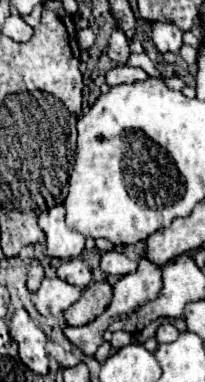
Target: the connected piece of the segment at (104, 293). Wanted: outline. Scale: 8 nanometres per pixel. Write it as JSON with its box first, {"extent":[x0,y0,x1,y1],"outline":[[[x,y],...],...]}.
{"extent":[66,282,112,326],"outline":[[[92,282],[88,288],[82,290],[82,298],[72,304],[66,312],[66,324],[68,326],[84,326],[98,318],[110,304],[112,300],[112,286],[104,282]]]}

